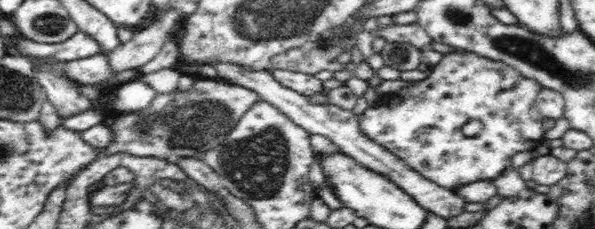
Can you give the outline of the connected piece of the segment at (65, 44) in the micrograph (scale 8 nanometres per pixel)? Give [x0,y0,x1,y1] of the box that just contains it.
[16,31,102,62]

